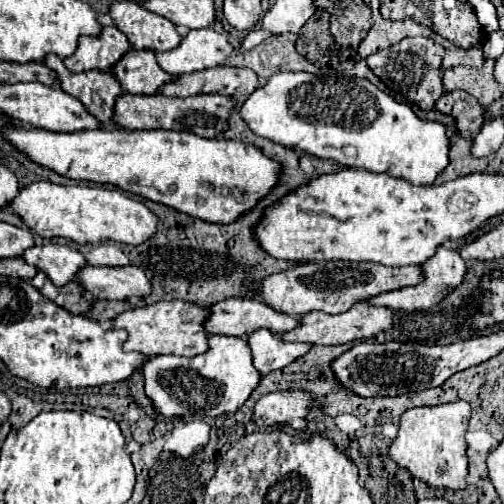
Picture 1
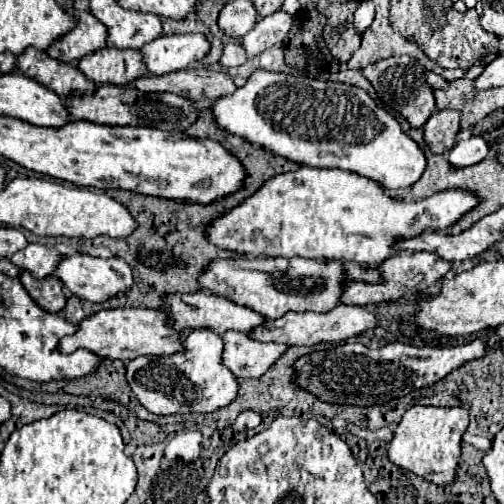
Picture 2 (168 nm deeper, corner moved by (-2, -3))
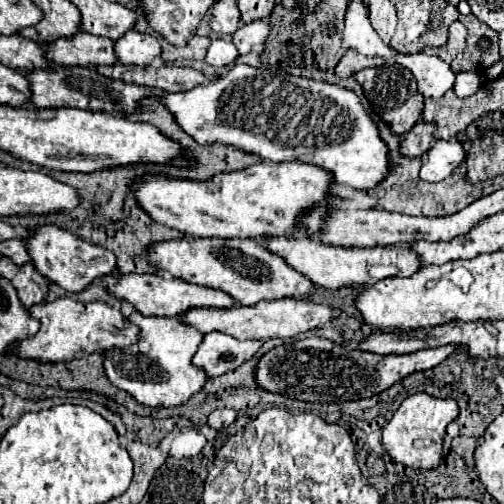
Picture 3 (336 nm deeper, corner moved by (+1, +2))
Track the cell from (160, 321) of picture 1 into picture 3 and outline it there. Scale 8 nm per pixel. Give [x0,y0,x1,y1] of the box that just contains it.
[17,299,139,361]

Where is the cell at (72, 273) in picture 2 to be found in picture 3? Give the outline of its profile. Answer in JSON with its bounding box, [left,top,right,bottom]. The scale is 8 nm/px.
[25,225,117,293]

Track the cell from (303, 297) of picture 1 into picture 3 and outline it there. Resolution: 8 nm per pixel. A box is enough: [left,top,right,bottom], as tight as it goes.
[147,237,315,307]

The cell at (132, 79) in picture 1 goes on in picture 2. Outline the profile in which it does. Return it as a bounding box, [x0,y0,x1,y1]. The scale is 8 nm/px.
[78,46,144,86]

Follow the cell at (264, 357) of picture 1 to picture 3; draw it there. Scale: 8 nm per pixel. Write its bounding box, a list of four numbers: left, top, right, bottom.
[193,331,263,377]

